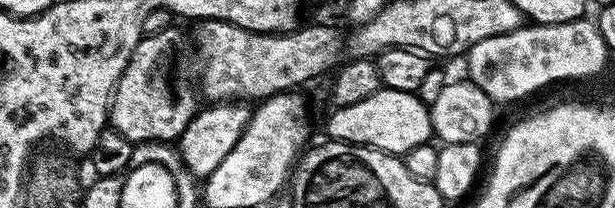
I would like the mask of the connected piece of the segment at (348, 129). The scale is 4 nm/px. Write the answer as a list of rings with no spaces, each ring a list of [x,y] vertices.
[[[382,88],[375,96],[359,100],[359,104],[338,106],[329,118],[328,137],[335,142],[349,142],[352,146],[372,146],[384,154],[407,155],[434,137],[429,107],[412,90]]]

